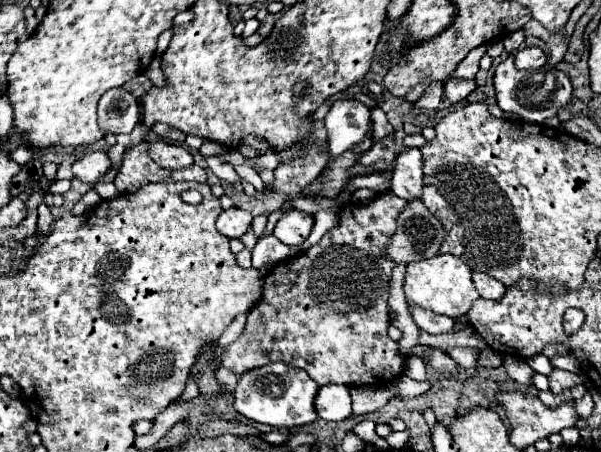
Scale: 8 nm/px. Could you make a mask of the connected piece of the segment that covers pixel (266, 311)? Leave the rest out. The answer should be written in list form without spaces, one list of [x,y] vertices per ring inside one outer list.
[[[392,191],[380,193],[366,203],[344,203],[338,213],[338,225],[332,227],[320,243],[304,251],[302,255],[290,257],[276,263],[264,279],[264,295],[254,309],[248,313],[248,321],[240,337],[226,347],[222,365],[216,371],[220,395],[232,395],[238,379],[262,365],[284,361],[288,365],[306,369],[318,385],[342,383],[354,385],[386,385],[398,377],[404,369],[404,357],[398,351],[398,343],[386,333],[390,325],[388,297],[394,261],[388,257],[386,247],[390,235],[396,231],[396,217],[406,207],[406,199]]]

